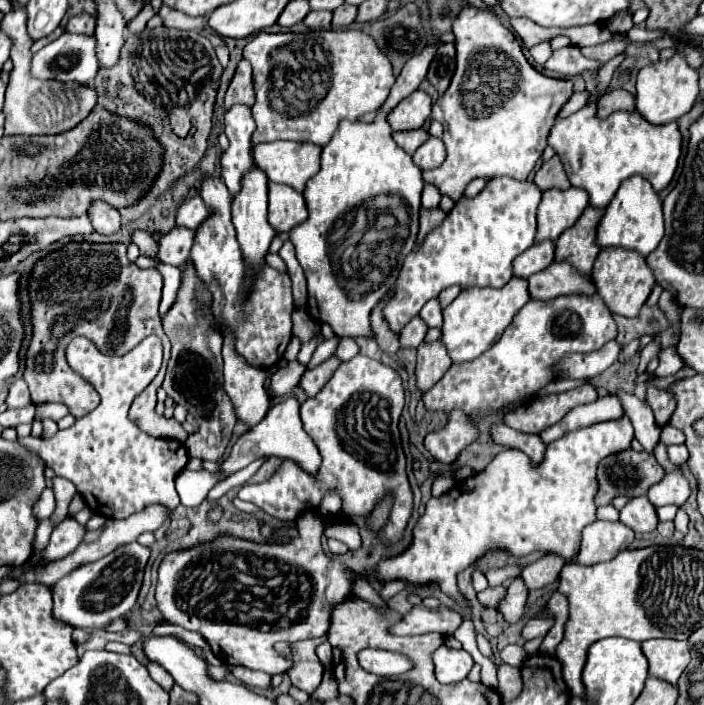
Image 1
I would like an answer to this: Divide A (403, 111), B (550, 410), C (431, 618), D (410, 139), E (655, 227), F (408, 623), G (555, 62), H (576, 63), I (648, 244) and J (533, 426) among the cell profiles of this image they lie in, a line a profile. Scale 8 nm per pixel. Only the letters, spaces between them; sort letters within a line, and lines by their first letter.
A
B J
C F
D
E I
G H

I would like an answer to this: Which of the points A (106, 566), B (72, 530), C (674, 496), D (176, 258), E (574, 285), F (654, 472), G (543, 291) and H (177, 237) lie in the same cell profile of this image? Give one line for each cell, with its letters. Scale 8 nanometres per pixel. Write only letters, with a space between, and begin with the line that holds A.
A
B
C
D H
E G
F

